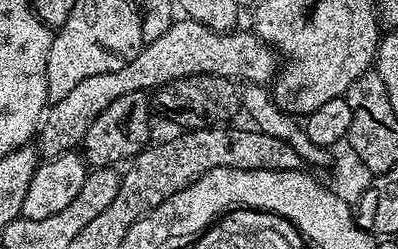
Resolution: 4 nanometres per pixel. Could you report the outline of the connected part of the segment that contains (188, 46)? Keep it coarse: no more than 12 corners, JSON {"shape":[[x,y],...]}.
{"shape":[[177,19],[122,70],[51,101],[39,155],[83,145],[122,94],[187,76],[267,85],[273,53],[255,31]]}

